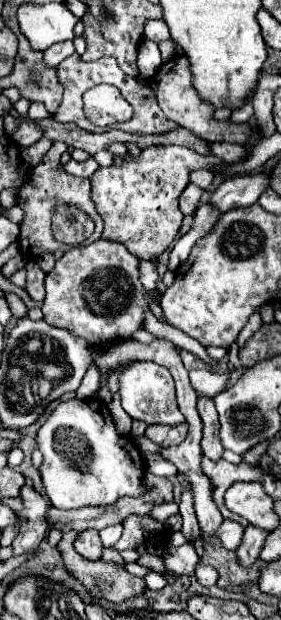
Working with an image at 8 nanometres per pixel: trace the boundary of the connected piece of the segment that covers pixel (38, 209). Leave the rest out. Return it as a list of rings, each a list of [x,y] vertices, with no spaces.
[[[54,142],[52,148],[46,152],[46,156],[40,160],[38,166],[32,168],[32,174],[28,178],[28,182],[20,188],[18,192],[18,206],[22,206],[24,210],[24,220],[20,224],[20,238],[18,238],[18,244],[20,244],[20,252],[30,260],[30,258],[38,258],[40,254],[44,252],[54,252],[54,250],[64,250],[66,244],[60,244],[54,240],[52,236],[52,228],[50,228],[50,218],[52,218],[52,208],[54,204],[70,204],[80,206],[86,214],[90,214],[96,222],[96,230],[94,234],[84,242],[84,244],[90,244],[94,240],[98,240],[102,236],[102,216],[98,216],[96,212],[96,204],[92,202],[90,198],[90,180],[86,178],[76,178],[76,176],[70,176],[66,172],[62,172],[62,166],[60,166],[60,156],[62,152],[66,152],[68,146],[62,144],[62,142]]]

